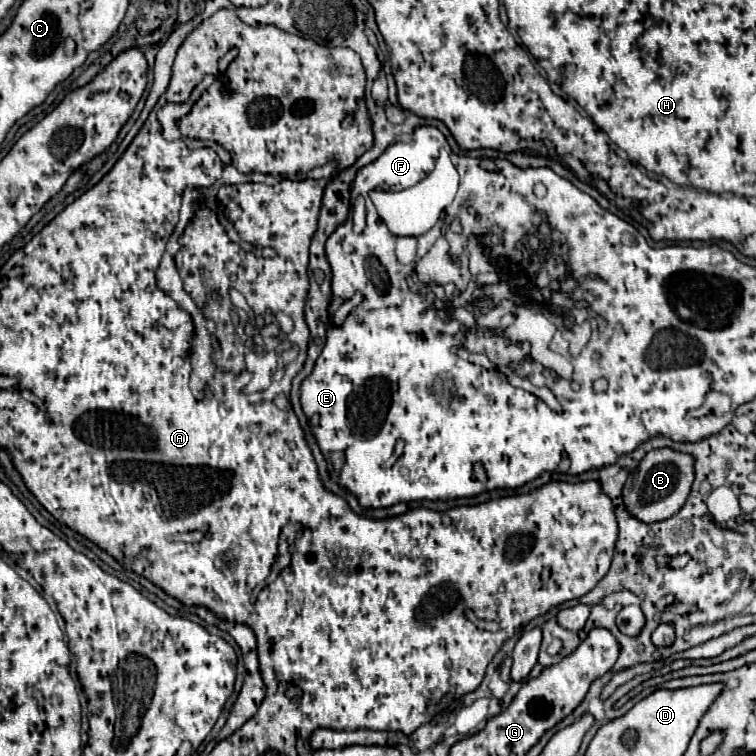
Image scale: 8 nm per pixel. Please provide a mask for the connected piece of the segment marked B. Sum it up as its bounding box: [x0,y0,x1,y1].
[622,449,694,523]

